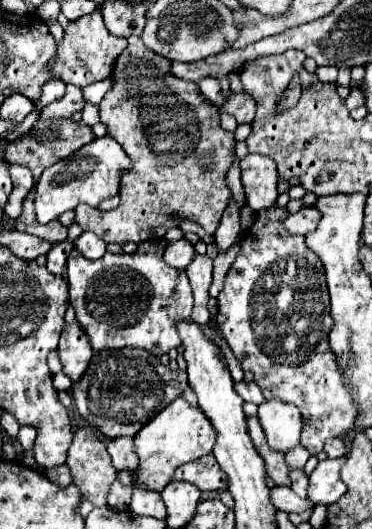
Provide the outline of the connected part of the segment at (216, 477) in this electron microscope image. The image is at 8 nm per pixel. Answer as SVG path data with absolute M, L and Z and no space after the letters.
M213 453L181 465L171 481L187 481L199 487L201 491L221 491L227 489L227 477L223 477L223 471L219 469Z

